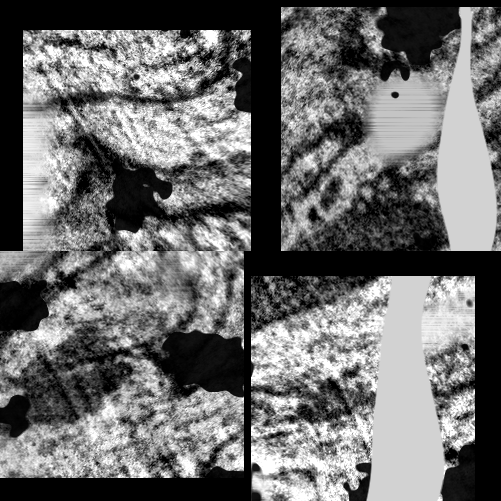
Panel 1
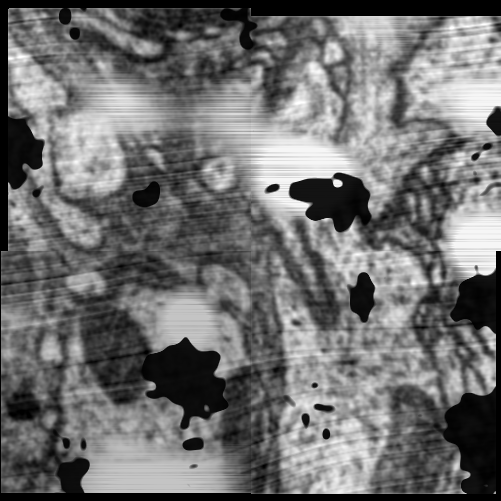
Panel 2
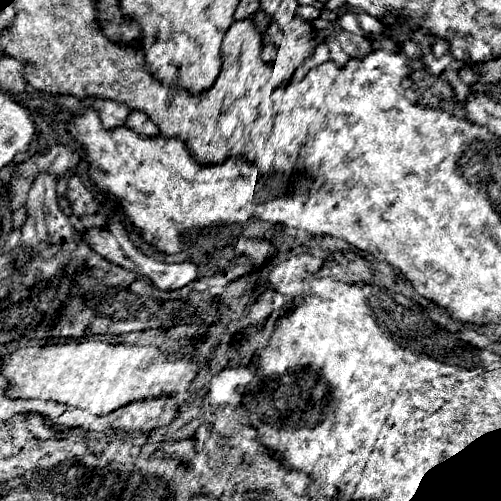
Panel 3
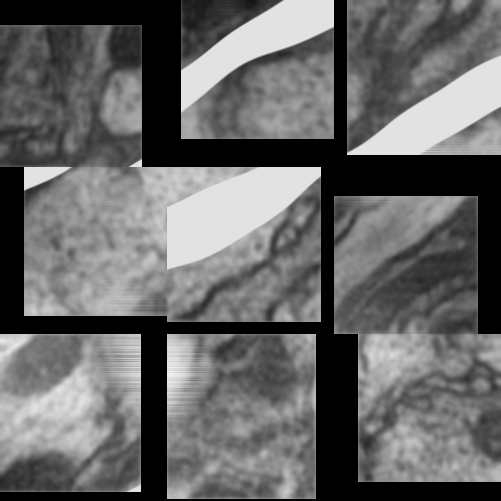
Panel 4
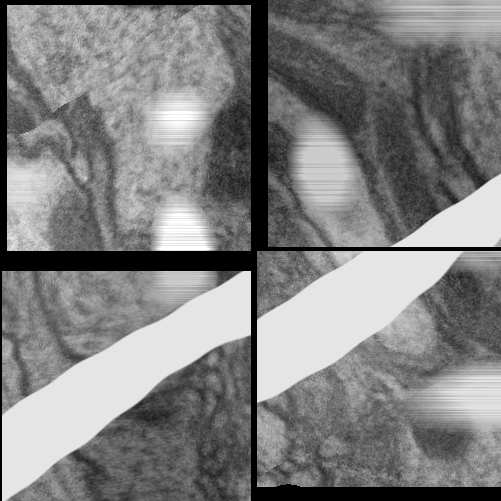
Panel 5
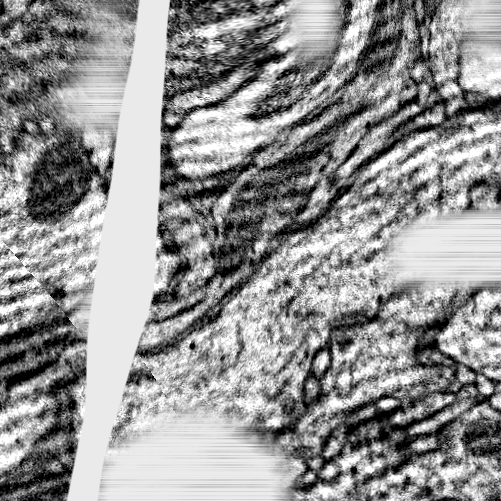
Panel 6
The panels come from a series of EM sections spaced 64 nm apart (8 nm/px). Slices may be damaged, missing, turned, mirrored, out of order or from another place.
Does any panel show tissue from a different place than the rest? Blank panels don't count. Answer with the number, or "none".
1

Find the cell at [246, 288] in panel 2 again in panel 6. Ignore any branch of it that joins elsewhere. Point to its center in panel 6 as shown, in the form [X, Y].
[201, 266]

